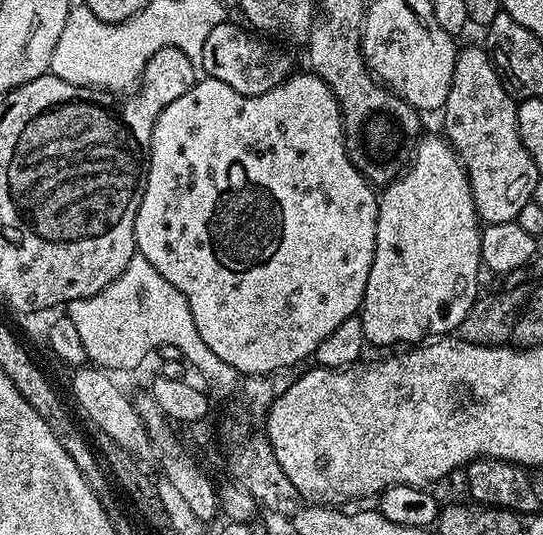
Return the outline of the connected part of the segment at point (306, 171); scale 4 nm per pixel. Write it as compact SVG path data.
M312 71L304 72L294 72L285 78L282 85L258 92L256 95L235 91L227 83L217 81L211 76L206 76L205 81L199 82L198 85L197 82L190 84L188 91L179 95L179 99L175 99L175 103L168 105L157 116L157 122L153 125L153 138L149 148L149 174L145 180L145 191L141 194L139 211L135 219L137 252L143 254L147 263L151 263L151 267L155 267L155 271L159 271L159 275L163 275L163 279L167 279L167 283L171 283L187 299L187 303L191 307L191 319L195 319L195 327L199 327L199 335L202 336L203 343L207 343L207 347L211 347L211 351L215 351L215 355L219 355L219 359L223 359L223 363L231 363L231 367L235 367L235 371L239 375L244 375L249 379L261 379L266 375L276 373L279 369L286 369L289 365L301 365L304 362L304 357L312 358L316 354L319 343L323 343L323 339L327 339L327 335L331 335L331 331L335 331L335 327L339 327L346 319L354 316L360 310L361 301L365 298L367 275L371 271L373 252L377 246L377 206L379 199L375 193L373 195L374 186L370 184L365 174L353 164L345 149L345 131L341 127L341 104L337 102L333 88L326 81Z

